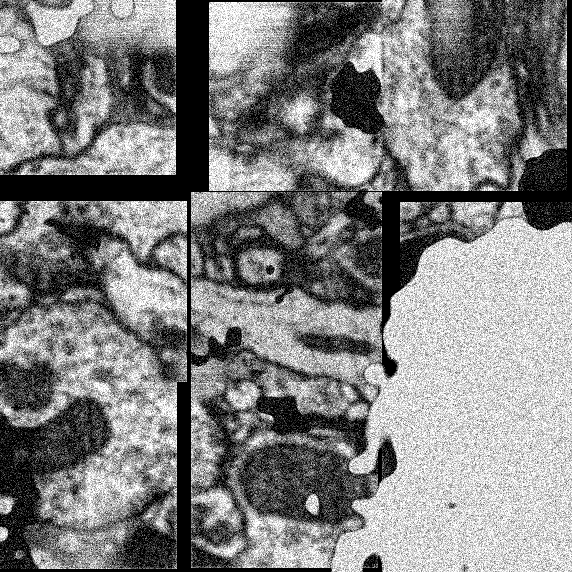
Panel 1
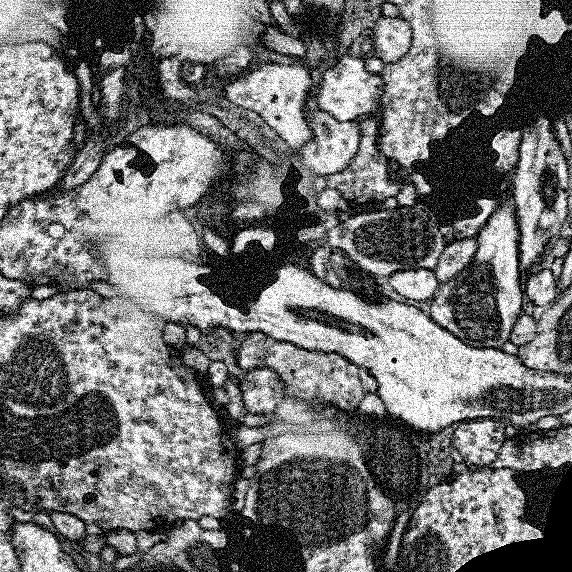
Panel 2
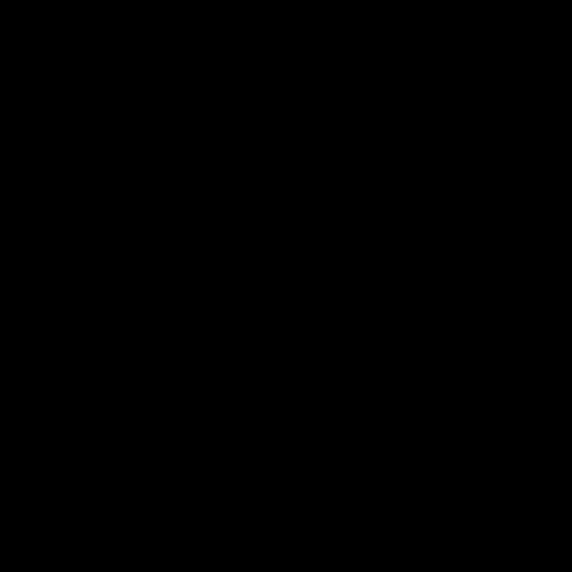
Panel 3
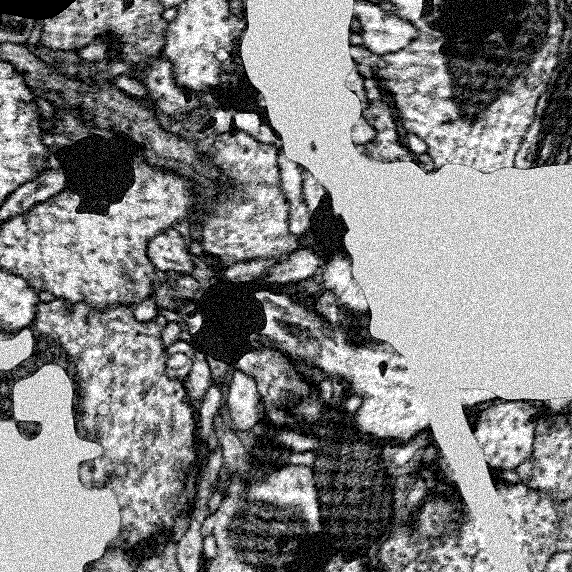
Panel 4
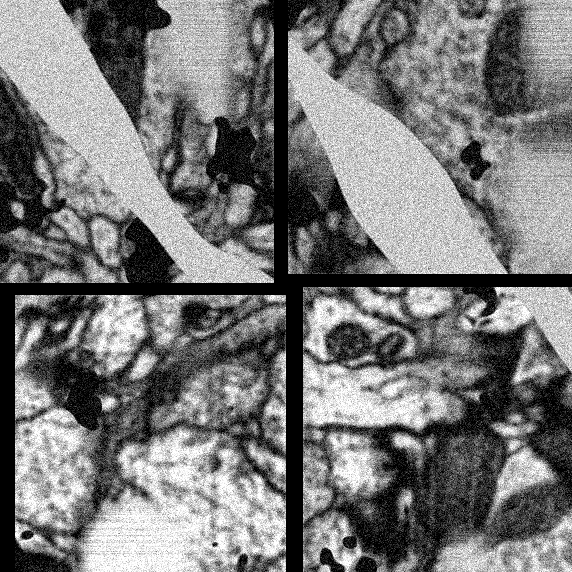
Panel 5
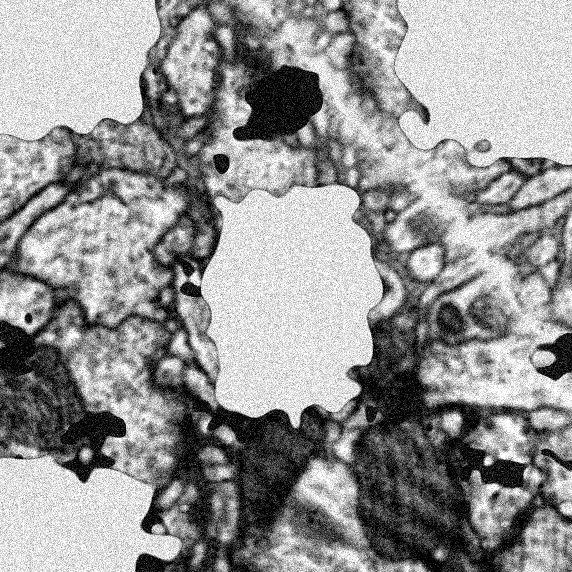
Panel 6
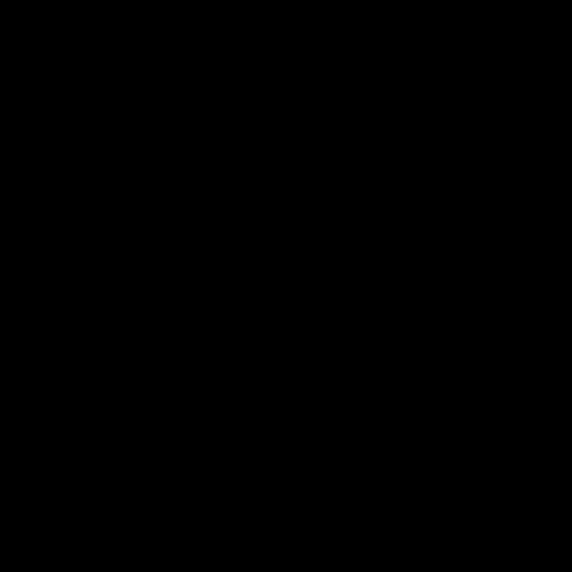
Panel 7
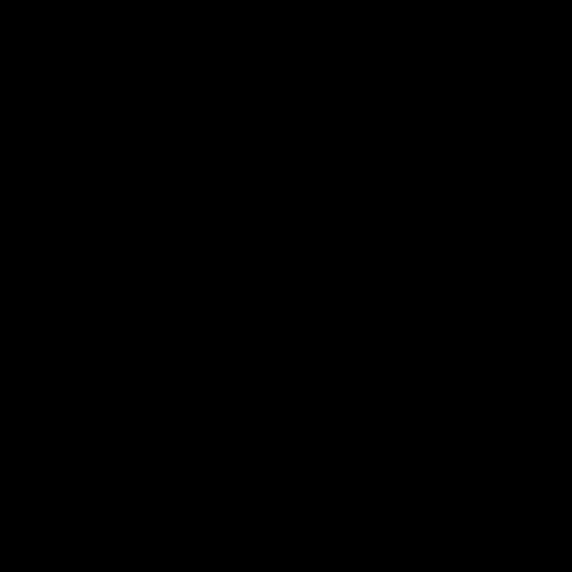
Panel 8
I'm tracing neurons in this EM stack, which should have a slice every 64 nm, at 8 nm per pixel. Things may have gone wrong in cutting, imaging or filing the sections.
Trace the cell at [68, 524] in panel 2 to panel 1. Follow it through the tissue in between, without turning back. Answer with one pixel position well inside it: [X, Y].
[67, 540]

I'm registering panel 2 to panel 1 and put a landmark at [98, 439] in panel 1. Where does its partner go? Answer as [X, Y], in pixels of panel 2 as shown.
[108, 436]

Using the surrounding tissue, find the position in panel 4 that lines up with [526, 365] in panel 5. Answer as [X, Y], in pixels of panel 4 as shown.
[332, 362]

